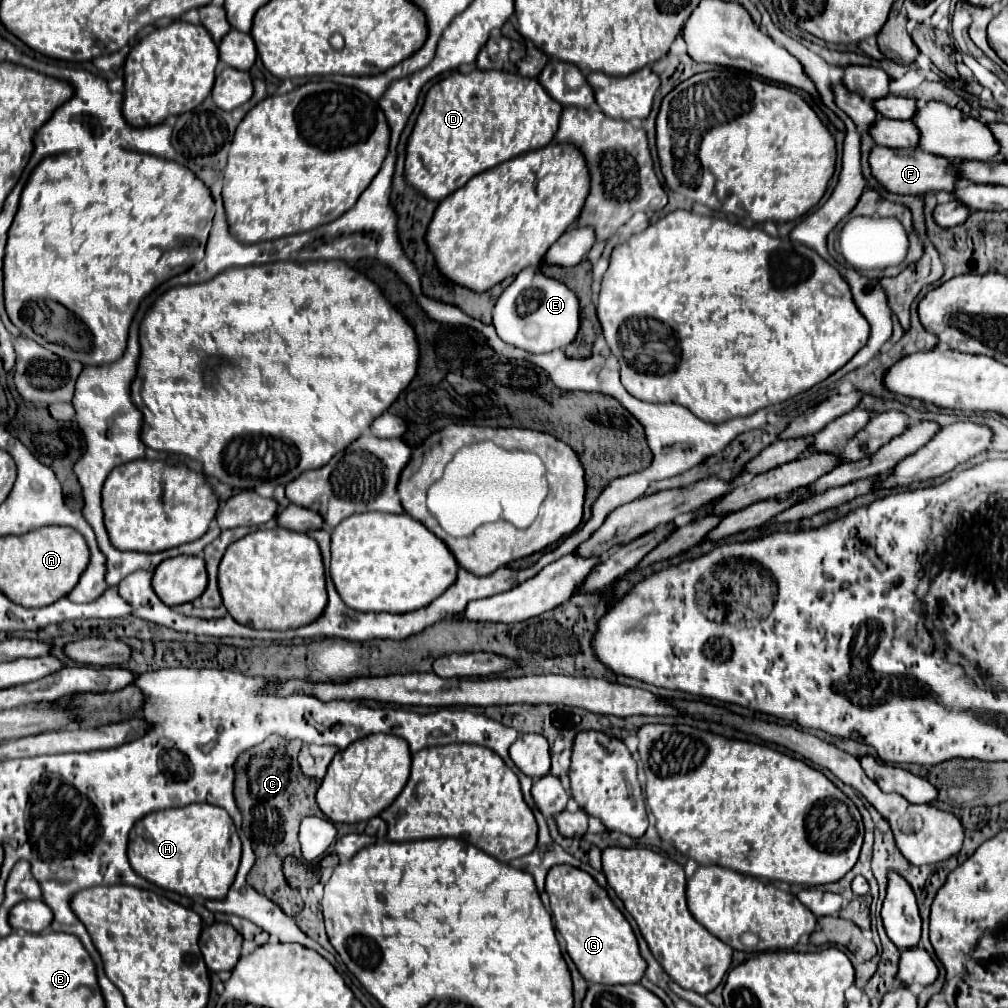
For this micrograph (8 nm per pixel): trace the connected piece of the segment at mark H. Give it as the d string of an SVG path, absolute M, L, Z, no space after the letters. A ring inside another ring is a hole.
M193 803L181 809L149 813L129 833L129 863L147 881L187 897L223 899L241 861L241 839L225 809Z

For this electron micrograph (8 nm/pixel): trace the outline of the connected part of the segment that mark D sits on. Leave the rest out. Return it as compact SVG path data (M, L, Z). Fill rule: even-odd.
M473 69L471 73L453 71L427 91L423 109L407 143L405 179L413 187L417 187L417 191L421 191L427 199L443 201L447 195L463 187L471 177L521 153L549 145L559 129L561 113L563 105L553 101L535 77L521 77L517 73L497 69Z

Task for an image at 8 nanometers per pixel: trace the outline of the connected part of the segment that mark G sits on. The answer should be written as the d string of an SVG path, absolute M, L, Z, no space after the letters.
M555 865L547 873L545 891L551 897L551 911L567 953L587 983L631 985L641 981L647 961L641 957L637 937L607 891L589 873L571 865Z

